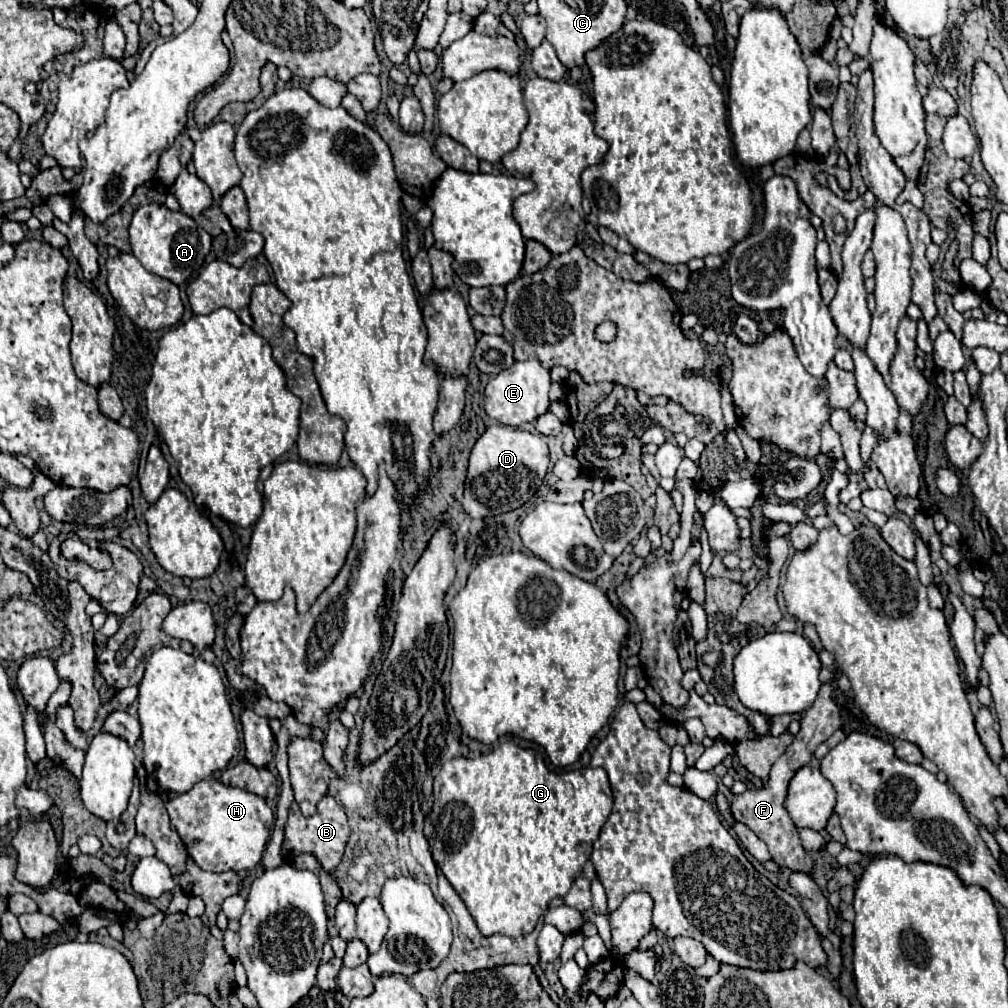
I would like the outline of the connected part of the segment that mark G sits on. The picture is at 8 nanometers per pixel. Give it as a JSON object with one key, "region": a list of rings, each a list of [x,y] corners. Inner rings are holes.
{"region":[[[507,740],[507,742],[499,744],[497,748],[493,748],[491,752],[481,754],[477,758],[459,756],[459,758],[449,760],[441,768],[439,778],[441,778],[441,790],[439,790],[439,798],[435,800],[435,806],[431,808],[431,812],[425,820],[425,836],[427,836],[427,840],[433,848],[433,858],[439,864],[443,876],[457,890],[457,894],[461,896],[461,900],[469,908],[469,912],[475,918],[483,936],[491,936],[491,934],[499,932],[499,934],[505,934],[505,936],[511,936],[511,938],[519,938],[519,936],[529,934],[535,928],[539,916],[547,910],[547,904],[555,896],[563,898],[569,892],[573,880],[581,874],[585,860],[591,856],[593,842],[597,840],[597,836],[599,836],[599,832],[601,832],[603,824],[607,822],[611,808],[613,808],[613,794],[611,794],[611,784],[609,784],[607,772],[603,768],[579,768],[579,770],[571,770],[571,772],[565,772],[565,774],[555,774],[545,766],[543,756],[537,750],[521,748],[513,740]]]}

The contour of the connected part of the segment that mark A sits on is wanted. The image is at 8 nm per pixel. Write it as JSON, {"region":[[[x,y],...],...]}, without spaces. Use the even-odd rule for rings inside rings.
{"region":[[[163,204],[141,206],[131,220],[129,240],[133,256],[143,264],[145,270],[171,280],[173,284],[183,284],[193,274],[197,274],[211,250],[211,236],[187,214],[173,212]]]}

